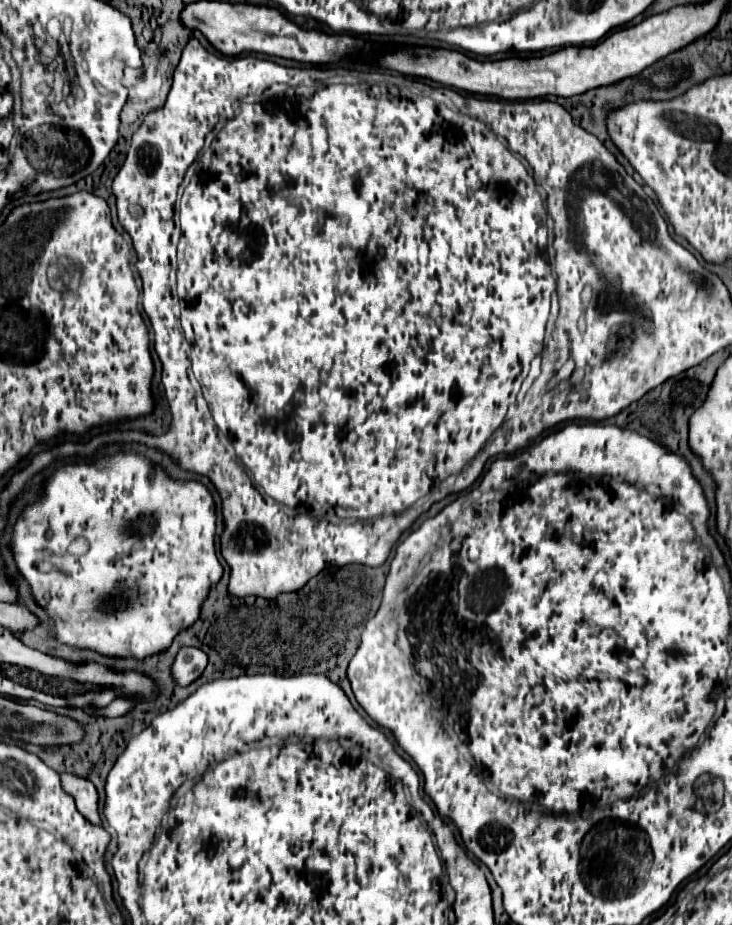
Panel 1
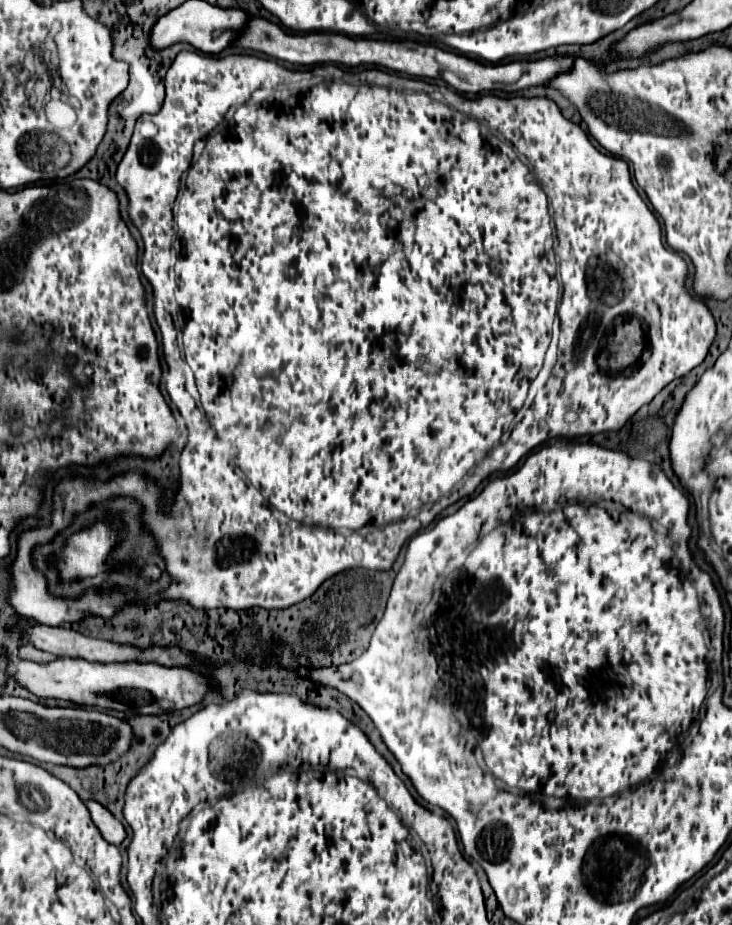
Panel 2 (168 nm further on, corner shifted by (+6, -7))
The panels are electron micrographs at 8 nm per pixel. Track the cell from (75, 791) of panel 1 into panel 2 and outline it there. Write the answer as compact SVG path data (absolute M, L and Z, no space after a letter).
M83 801L95 827L101 831L103 839L113 843L113 845L119 845L123 839L125 839L125 827L121 825L121 821L117 821L103 805L99 805L97 801Z

